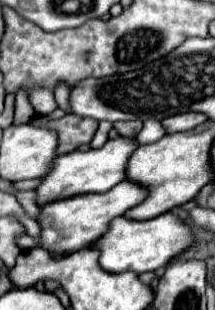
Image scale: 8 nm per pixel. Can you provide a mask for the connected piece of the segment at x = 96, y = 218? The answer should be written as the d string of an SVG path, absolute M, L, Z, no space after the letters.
M124 180L116 188L104 192L104 194L78 194L64 200L52 200L46 202L40 214L40 242L44 250L56 252L56 254L70 254L76 250L86 248L94 240L98 240L110 226L110 222L122 214L126 214L132 206L138 206L148 196L148 188L140 186L138 182Z

